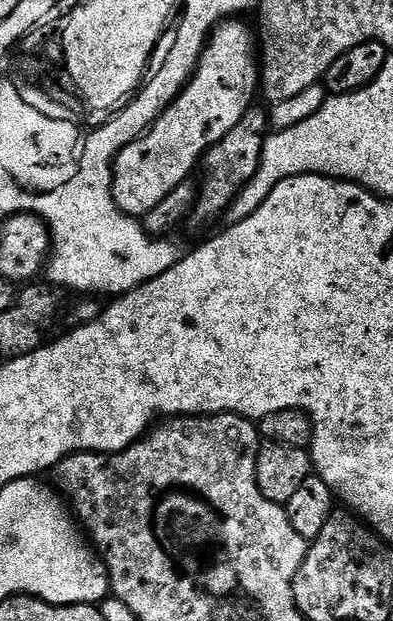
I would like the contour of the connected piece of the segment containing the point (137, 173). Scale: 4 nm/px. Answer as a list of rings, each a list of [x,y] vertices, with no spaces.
[[[229,17],[216,24],[211,38],[207,42],[207,46],[200,55],[200,64],[196,71],[193,72],[192,78],[182,88],[181,93],[176,100],[164,111],[151,128],[139,139],[136,139],[130,145],[126,145],[116,155],[116,162],[112,164],[112,196],[118,205],[118,209],[122,209],[124,215],[133,217],[143,217],[146,213],[150,213],[150,209],[154,209],[158,205],[158,201],[162,201],[162,197],[166,197],[170,192],[182,182],[183,179],[189,178],[193,174],[192,170],[197,170],[198,164],[203,160],[205,151],[209,151],[218,141],[222,141],[222,137],[226,137],[226,133],[230,133],[230,129],[234,129],[234,125],[238,125],[238,121],[242,121],[242,117],[248,112],[248,108],[253,106],[255,95],[258,95],[260,87],[260,68],[258,66],[258,43],[254,38],[254,31],[247,27],[244,23],[239,23],[241,20],[236,17]]]

